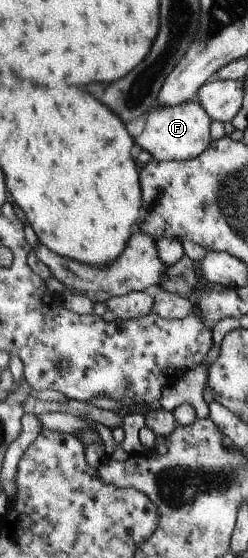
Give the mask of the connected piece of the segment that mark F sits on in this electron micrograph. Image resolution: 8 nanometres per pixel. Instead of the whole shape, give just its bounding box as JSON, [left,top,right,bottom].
[136,102,210,161]

